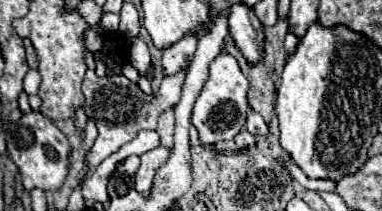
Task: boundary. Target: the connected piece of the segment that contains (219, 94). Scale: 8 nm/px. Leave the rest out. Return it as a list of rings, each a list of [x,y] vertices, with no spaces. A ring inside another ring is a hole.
[[[225,51],[211,63],[209,69],[211,69],[209,79],[193,107],[193,125],[197,127],[199,139],[203,143],[229,141],[245,127],[245,119],[247,119],[247,111],[249,111],[247,91],[251,85],[249,85],[247,77],[241,73],[237,59]]]

